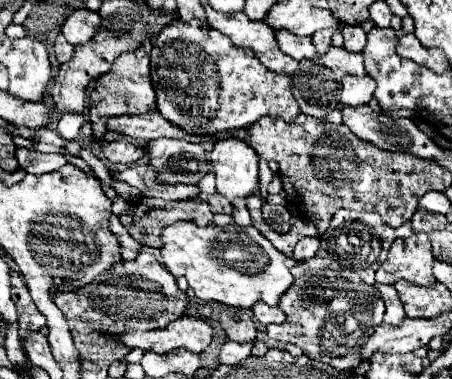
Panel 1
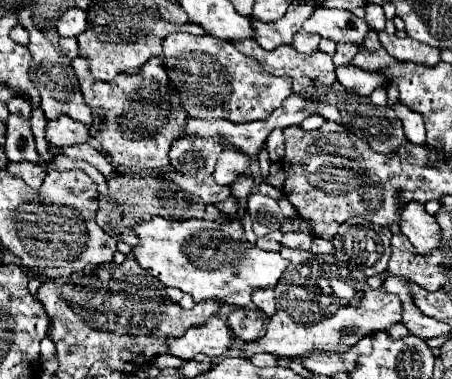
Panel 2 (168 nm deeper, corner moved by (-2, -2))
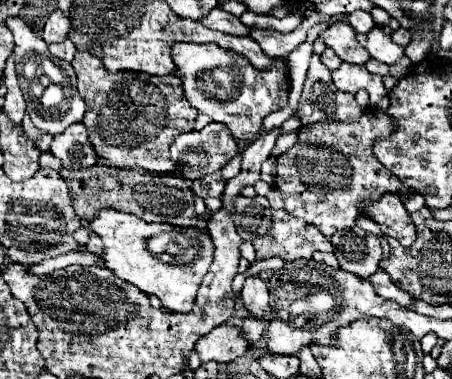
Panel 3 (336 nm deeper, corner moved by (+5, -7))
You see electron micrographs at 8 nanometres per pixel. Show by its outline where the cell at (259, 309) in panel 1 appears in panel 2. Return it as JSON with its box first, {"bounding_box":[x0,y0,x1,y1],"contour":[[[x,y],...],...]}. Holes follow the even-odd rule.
{"bounding_box":[253,290,275,318],"contour":[[[255,290],[253,294],[253,304],[267,314],[267,318],[275,316],[275,298],[273,290]]]}

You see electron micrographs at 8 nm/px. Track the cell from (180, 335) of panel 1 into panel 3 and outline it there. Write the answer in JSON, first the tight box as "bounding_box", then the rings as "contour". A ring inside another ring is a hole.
{"bounding_box":[196,323,252,363],"contour":[[[230,323],[212,329],[196,343],[196,351],[202,363],[212,359],[218,363],[232,363],[234,359],[242,357],[250,347],[252,343],[240,333],[240,327]]]}

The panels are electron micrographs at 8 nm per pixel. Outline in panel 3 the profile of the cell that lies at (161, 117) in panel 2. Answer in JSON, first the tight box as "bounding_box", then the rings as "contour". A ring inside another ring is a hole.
{"bounding_box":[71,51,198,173],"contour":[[[78,51],[71,65],[77,76],[78,92],[86,103],[82,123],[88,129],[90,143],[96,149],[98,157],[110,161],[110,165],[118,169],[142,167],[152,173],[174,171],[176,165],[170,159],[168,147],[176,135],[194,129],[198,115],[198,111],[184,97],[180,77],[152,77],[144,73],[124,71],[110,75],[110,81],[106,81],[109,74],[103,63],[88,51]]]}

